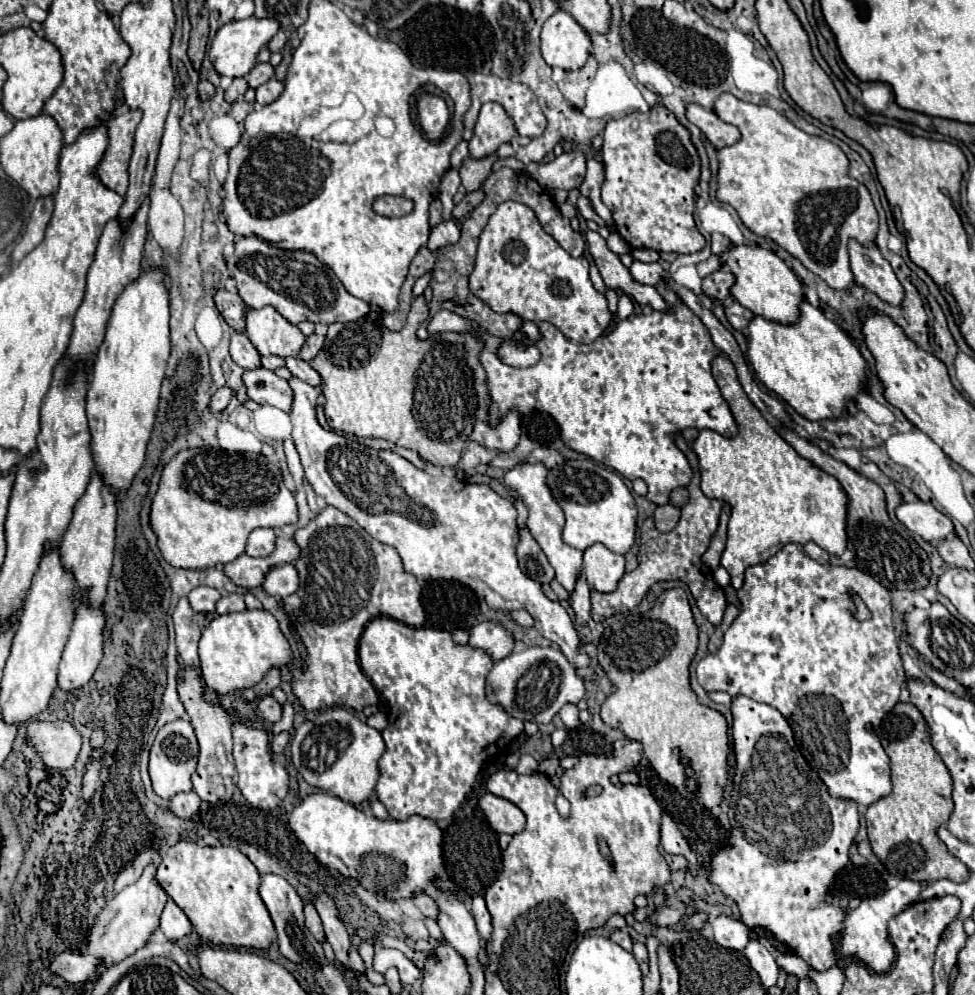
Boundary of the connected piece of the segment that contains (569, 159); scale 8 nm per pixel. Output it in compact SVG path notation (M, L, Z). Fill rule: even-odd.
M563 152L549 164L527 164L525 172L545 190L573 190L585 178L585 156L581 152Z

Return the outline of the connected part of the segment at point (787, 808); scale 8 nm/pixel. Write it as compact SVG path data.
M733 696L733 754L735 754L735 776L733 792L729 800L729 822L731 836L729 846L719 848L709 862L707 880L717 884L723 894L737 902L741 920L751 928L765 928L773 932L779 942L785 942L799 958L803 958L809 968L825 972L837 966L843 958L855 958L863 962L869 970L881 974L889 972L895 950L889 942L887 922L903 912L907 906L915 904L919 892L925 884L915 880L899 880L891 892L881 894L881 898L867 898L857 910L847 914L847 908L833 904L831 886L835 876L849 864L849 846L859 830L857 804L851 800L831 798L825 784L809 768L805 758L795 746L793 732L783 718L783 714L769 706L759 704L747 696Z

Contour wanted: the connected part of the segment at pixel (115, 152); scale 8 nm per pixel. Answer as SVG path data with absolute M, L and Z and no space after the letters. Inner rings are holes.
M119 108L115 116L107 122L107 136L109 144L101 158L101 162L95 168L95 174L99 180L119 196L125 196L127 192L127 168L131 160L131 148L133 148L133 134L139 126L141 112Z

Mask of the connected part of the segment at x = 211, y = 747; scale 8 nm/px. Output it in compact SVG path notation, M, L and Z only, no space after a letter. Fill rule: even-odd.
M181 664L181 672L177 674L177 692L179 698L191 716L191 724L195 728L197 740L199 740L199 762L197 762L197 772L193 774L193 790L197 796L205 802L219 802L219 800L229 800L235 786L233 786L233 772L235 772L235 760L233 760L233 740L231 740L231 728L229 728L229 716L225 708L217 708L217 704L209 704L201 696L201 676L193 672L193 668L185 668Z

